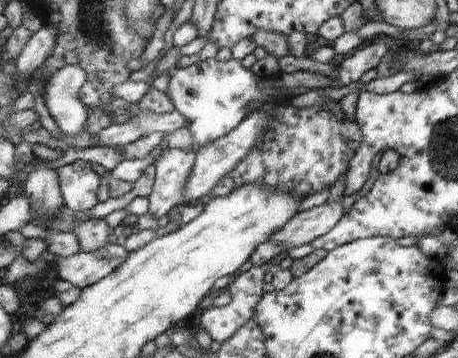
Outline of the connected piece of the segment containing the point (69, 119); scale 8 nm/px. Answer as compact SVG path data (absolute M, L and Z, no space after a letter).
M68 64L45 81L45 105L62 133L76 137L85 132L87 106L81 103L79 91L87 73L78 64Z

